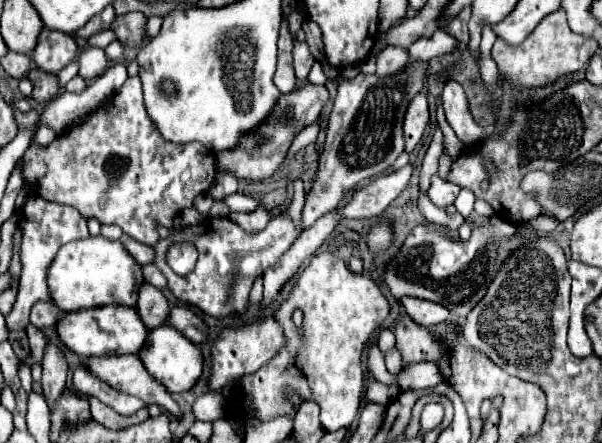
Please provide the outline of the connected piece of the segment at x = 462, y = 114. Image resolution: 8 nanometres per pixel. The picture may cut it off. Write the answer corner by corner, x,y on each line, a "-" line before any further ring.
448,80
444,84
442,104
444,104
446,120
450,128
454,130
454,134
458,136
458,140
462,140
464,144
474,144
486,138
488,132
484,128
478,128
478,124
472,120
468,102
466,102
466,94
456,80

